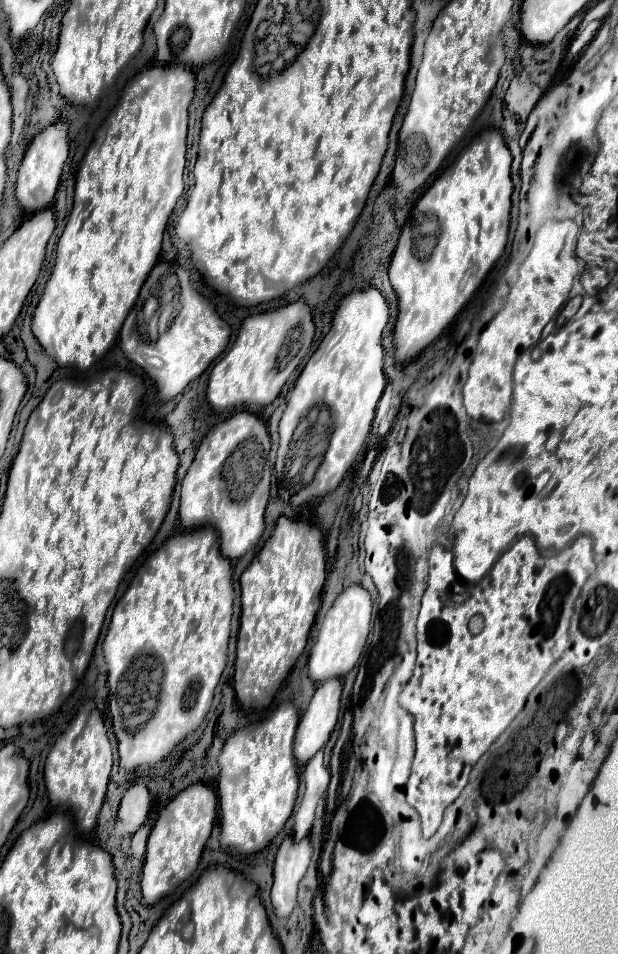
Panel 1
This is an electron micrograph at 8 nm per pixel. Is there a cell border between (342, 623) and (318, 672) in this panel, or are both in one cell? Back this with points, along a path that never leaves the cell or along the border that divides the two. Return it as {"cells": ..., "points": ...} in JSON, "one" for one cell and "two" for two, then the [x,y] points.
{"cells":"one","points":[[335,647]]}

